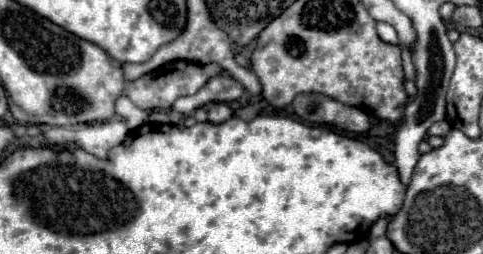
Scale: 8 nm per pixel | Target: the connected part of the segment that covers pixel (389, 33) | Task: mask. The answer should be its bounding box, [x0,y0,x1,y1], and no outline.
[377,22,399,44]

